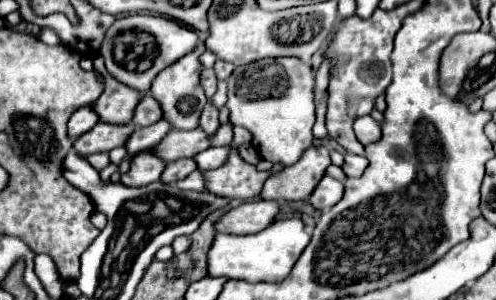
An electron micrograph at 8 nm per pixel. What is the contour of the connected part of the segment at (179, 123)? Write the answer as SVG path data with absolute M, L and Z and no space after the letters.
M199 43L193 53L181 57L177 63L173 63L165 71L161 71L161 75L157 75L157 79L153 81L151 95L161 103L163 117L169 119L169 125L173 129L191 131L191 129L197 129L199 127L199 117L201 117L201 111L205 107L205 101L207 101L207 97L205 97L205 93L203 93L203 89L199 85L201 63L197 61L197 57L201 55L201 51L205 51L203 43Z

